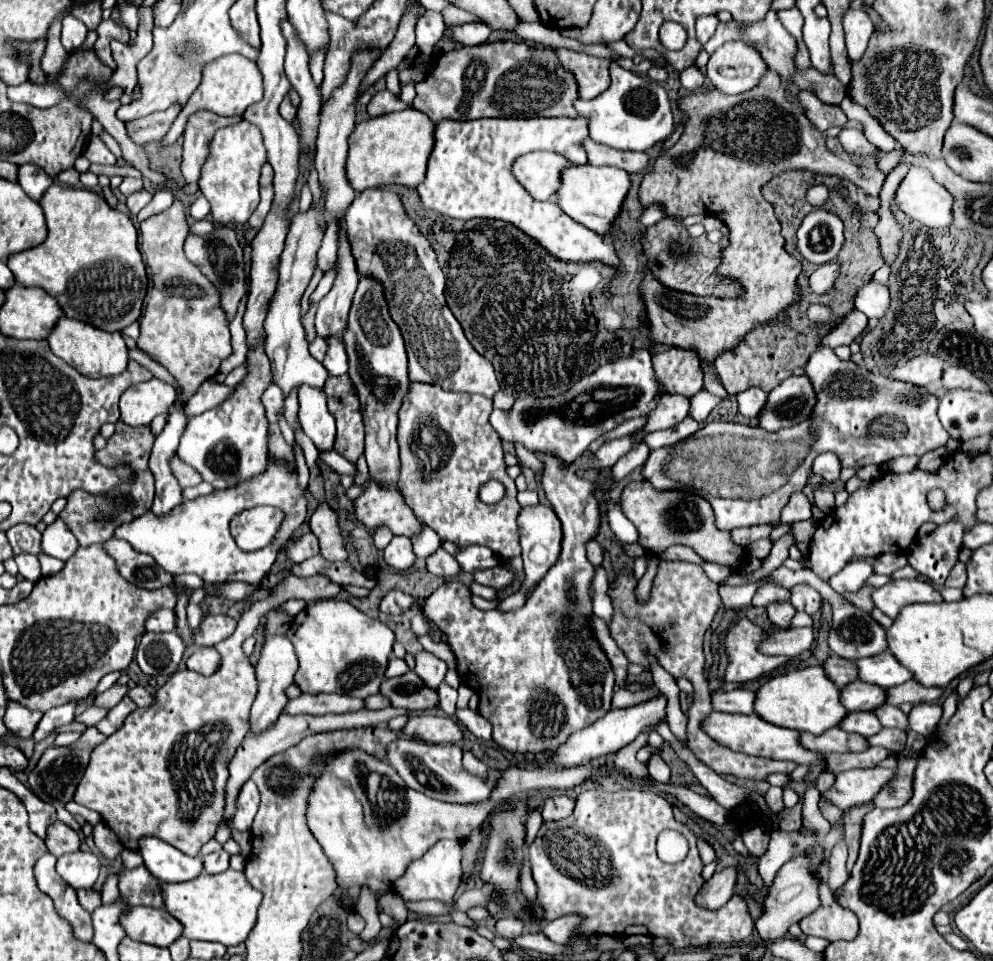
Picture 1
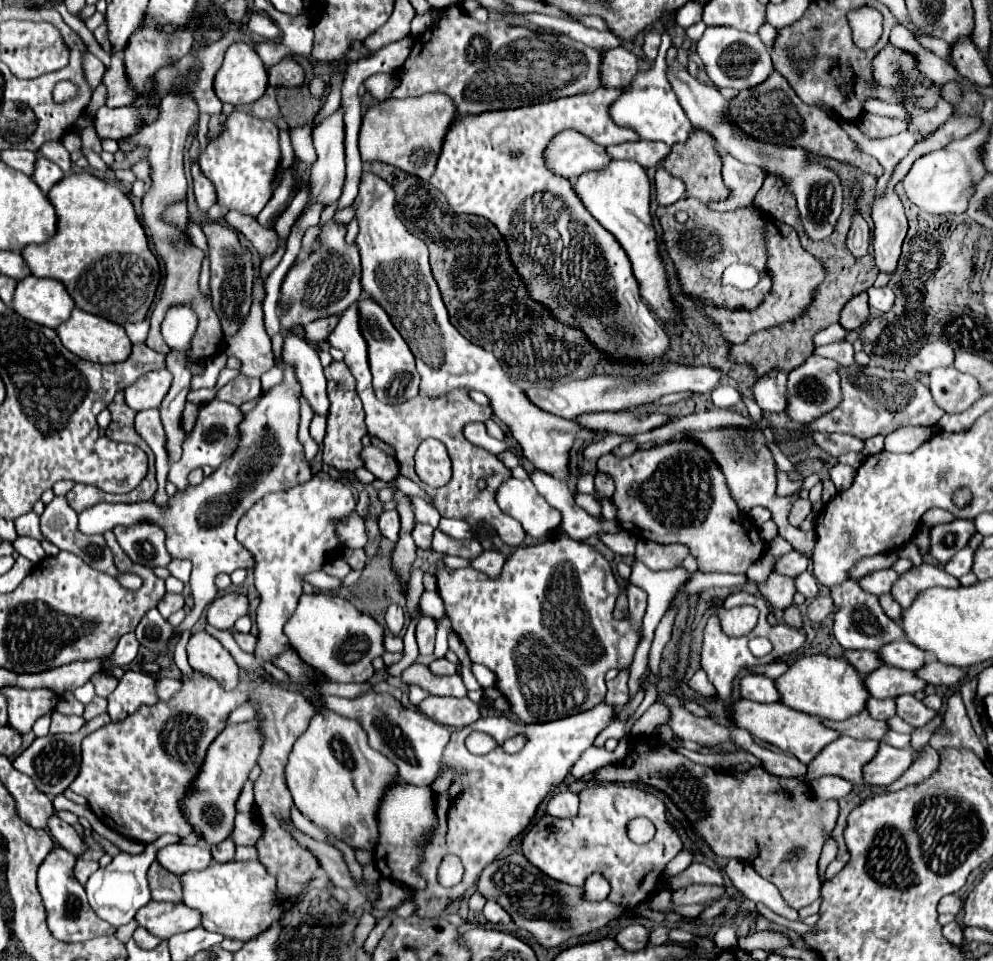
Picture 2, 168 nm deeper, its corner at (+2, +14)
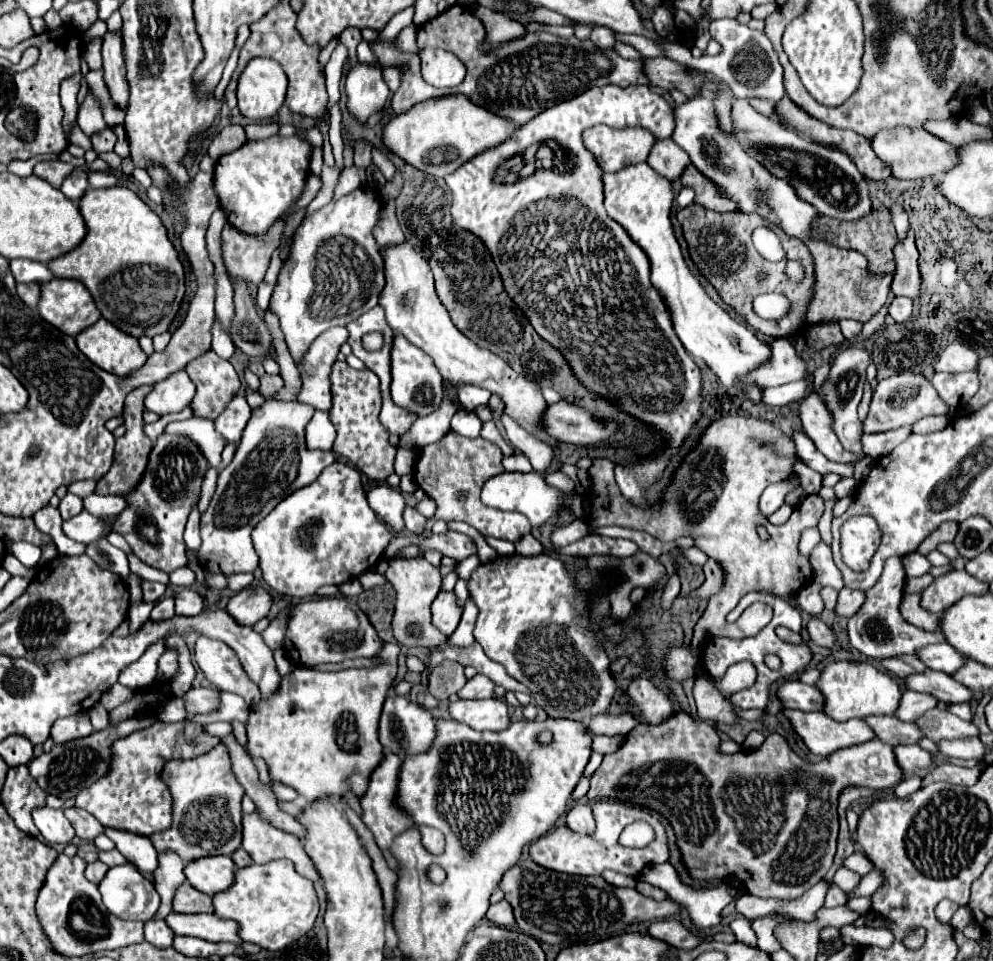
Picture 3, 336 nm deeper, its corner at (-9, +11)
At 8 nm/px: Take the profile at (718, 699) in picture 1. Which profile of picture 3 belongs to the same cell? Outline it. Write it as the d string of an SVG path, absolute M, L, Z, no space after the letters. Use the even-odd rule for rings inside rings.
M796 679L784 681L776 697L780 699L782 707L786 709L800 709L800 711L822 711L822 695L814 685L804 685Z

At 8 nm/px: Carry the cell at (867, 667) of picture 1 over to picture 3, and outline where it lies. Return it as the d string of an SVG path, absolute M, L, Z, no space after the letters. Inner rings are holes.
M938 643L938 645L926 645L914 653L928 669L936 669L942 673L954 673L962 663L964 657L952 649L948 643Z

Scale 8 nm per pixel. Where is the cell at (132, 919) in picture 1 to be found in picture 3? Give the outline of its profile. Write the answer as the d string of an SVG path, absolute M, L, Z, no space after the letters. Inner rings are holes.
M170 913L166 919L166 925L176 933L176 935L190 935L190 937L200 937L206 941L232 941L232 943L242 943L238 941L234 921L222 919L214 913Z

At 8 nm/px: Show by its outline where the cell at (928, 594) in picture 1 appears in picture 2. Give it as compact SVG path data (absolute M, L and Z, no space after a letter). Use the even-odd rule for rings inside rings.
M921 564L913 566L909 572L901 574L901 578L895 582L891 594L895 600L907 610L919 592L929 590L933 586L945 586L945 588L959 588L959 580L951 574L947 574L941 566L933 564Z

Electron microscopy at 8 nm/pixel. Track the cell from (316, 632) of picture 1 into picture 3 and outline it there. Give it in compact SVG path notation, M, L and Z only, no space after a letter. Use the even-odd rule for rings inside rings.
M320 597L300 603L286 627L284 649L296 665L342 663L356 657L376 657L384 641L368 621L366 613L346 597Z

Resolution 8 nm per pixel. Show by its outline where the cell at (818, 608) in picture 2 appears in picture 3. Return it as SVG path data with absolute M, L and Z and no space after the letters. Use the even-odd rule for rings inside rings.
M842 589L840 595L838 595L838 603L834 607L834 613L840 615L840 617L850 619L862 607L862 601L864 601L864 591Z

